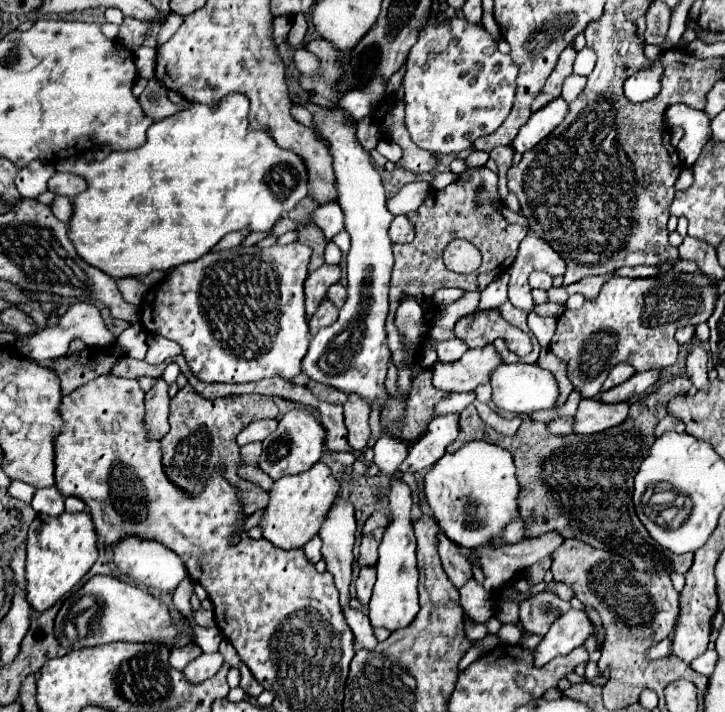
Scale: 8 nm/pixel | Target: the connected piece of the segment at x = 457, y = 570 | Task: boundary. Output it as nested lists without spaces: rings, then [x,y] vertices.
[[[442,532],[438,536],[440,536],[438,538],[438,554],[442,558],[444,572],[448,574],[448,578],[452,580],[452,584],[456,588],[460,588],[460,584],[464,584],[464,580],[468,580],[468,576],[472,576],[472,566],[468,564],[468,558],[462,554],[460,546],[456,546]]]

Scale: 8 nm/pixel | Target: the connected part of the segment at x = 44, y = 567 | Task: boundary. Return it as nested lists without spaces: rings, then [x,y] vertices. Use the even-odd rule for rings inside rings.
[[[64,512],[60,516],[38,514],[28,530],[26,552],[28,602],[42,612],[50,608],[60,596],[70,592],[96,562],[98,550],[92,516],[88,512]]]

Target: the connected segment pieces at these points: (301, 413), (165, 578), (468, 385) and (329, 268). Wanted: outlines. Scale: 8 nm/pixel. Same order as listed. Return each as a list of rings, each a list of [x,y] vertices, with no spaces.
[[[292,408],[290,412],[286,412],[280,422],[276,432],[272,432],[264,442],[262,442],[264,450],[260,456],[260,468],[272,476],[274,480],[286,476],[286,474],[300,474],[304,470],[308,470],[310,466],[314,466],[326,448],[326,430],[324,426],[318,422],[318,418],[302,408]]]
[[[124,538],[120,544],[112,546],[112,552],[114,552],[114,564],[118,566],[118,570],[142,588],[150,588],[150,590],[160,592],[160,594],[172,594],[176,590],[176,586],[184,578],[188,578],[188,572],[184,568],[182,558],[160,542]]]
[[[494,344],[484,348],[474,348],[464,354],[458,362],[432,366],[432,384],[446,392],[468,392],[478,388],[478,384],[488,384],[492,372],[500,366],[502,358]]]
[[[324,264],[322,268],[308,274],[306,278],[306,314],[308,316],[316,312],[320,300],[324,300],[328,288],[336,284],[340,276],[342,276],[340,266],[332,266],[332,264]]]

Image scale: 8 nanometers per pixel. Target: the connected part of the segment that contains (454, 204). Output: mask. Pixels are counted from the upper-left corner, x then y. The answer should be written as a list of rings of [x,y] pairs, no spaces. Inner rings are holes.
[[[508,146],[494,148],[488,154],[492,164],[496,166],[500,182],[498,182],[496,172],[492,172],[488,166],[480,166],[472,172],[468,182],[450,184],[444,190],[432,190],[428,198],[424,200],[424,204],[408,216],[416,228],[416,238],[412,244],[394,246],[394,270],[392,270],[392,280],[390,280],[390,316],[394,316],[400,296],[404,292],[412,292],[412,296],[416,296],[422,304],[426,320],[430,320],[434,316],[434,312],[430,310],[432,310],[432,294],[436,288],[448,286],[448,288],[462,288],[462,290],[484,290],[494,278],[503,274],[500,274],[500,271],[510,267],[518,254],[520,242],[529,229],[519,224],[510,224],[494,208],[494,200],[500,200],[500,198],[504,200],[508,194],[506,172],[512,166],[512,154],[514,150],[510,150]],[[478,186],[486,186],[486,196],[482,198],[480,206],[474,206]],[[498,190],[500,190],[500,198],[498,198]],[[454,238],[464,238],[482,252],[482,266],[476,272],[456,274],[444,266],[442,252],[448,246],[448,242],[452,242]],[[496,268],[500,268],[500,271],[496,271]]]

